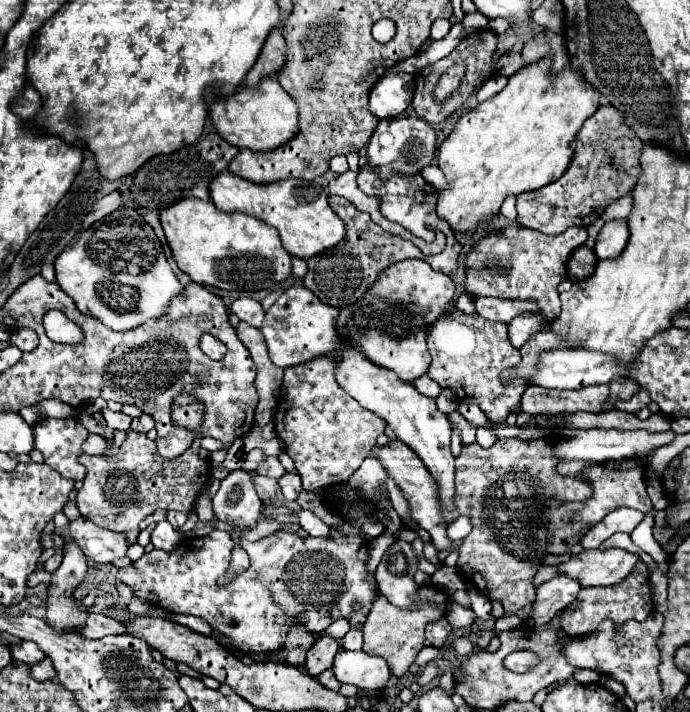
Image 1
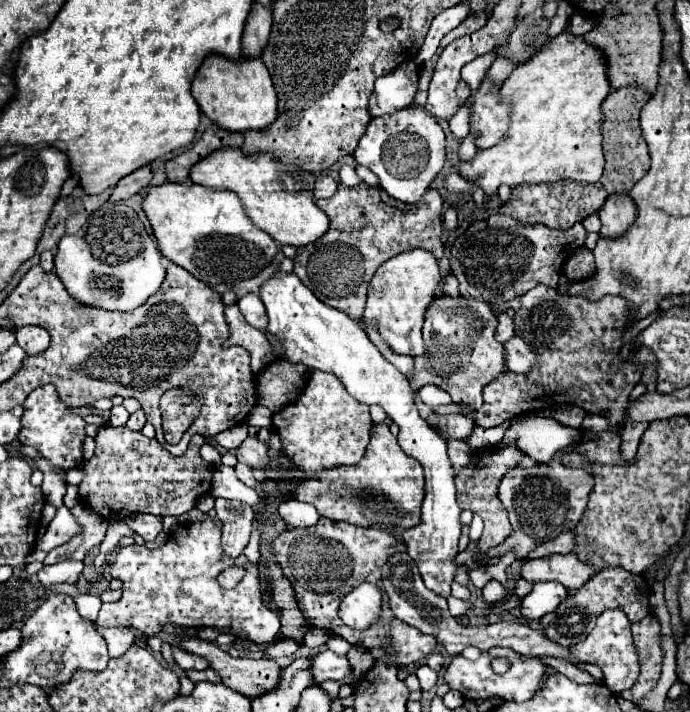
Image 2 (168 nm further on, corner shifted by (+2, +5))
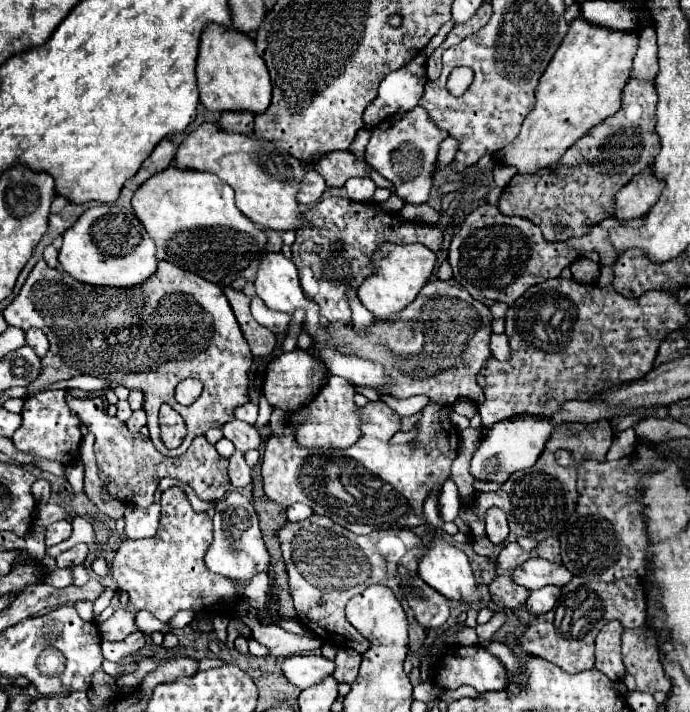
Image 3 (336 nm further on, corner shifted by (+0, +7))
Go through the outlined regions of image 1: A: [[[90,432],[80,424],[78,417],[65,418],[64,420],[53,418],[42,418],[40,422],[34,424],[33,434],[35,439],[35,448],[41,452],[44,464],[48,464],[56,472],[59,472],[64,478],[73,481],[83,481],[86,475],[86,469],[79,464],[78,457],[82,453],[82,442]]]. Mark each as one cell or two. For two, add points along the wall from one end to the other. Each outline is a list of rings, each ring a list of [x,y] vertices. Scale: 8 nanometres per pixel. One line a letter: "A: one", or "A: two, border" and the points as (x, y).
A: one

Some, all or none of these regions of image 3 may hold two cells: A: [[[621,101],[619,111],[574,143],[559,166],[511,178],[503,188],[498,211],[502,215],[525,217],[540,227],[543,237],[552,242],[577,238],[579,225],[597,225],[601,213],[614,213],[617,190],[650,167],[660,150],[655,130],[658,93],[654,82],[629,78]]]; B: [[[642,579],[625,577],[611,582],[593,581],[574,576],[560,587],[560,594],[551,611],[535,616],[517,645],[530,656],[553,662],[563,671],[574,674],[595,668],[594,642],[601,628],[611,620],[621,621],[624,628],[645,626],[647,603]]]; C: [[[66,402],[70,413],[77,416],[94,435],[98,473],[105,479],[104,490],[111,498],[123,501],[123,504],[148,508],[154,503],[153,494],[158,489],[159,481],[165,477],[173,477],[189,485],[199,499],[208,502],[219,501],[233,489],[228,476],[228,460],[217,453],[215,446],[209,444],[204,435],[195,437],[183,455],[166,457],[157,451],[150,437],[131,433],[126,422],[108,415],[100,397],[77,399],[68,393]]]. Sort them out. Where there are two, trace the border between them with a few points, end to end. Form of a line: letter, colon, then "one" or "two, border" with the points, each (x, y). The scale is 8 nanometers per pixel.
A: one
B: one
C: one

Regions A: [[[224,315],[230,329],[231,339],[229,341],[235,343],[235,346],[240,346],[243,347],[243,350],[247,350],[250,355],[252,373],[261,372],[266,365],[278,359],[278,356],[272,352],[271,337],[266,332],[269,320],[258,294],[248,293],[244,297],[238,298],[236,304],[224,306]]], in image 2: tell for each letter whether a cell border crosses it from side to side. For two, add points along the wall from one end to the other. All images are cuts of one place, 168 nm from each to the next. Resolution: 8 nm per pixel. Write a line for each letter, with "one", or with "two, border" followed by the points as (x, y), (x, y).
A: two, border (236, 304), (242, 316), (252, 326), (265, 331)

